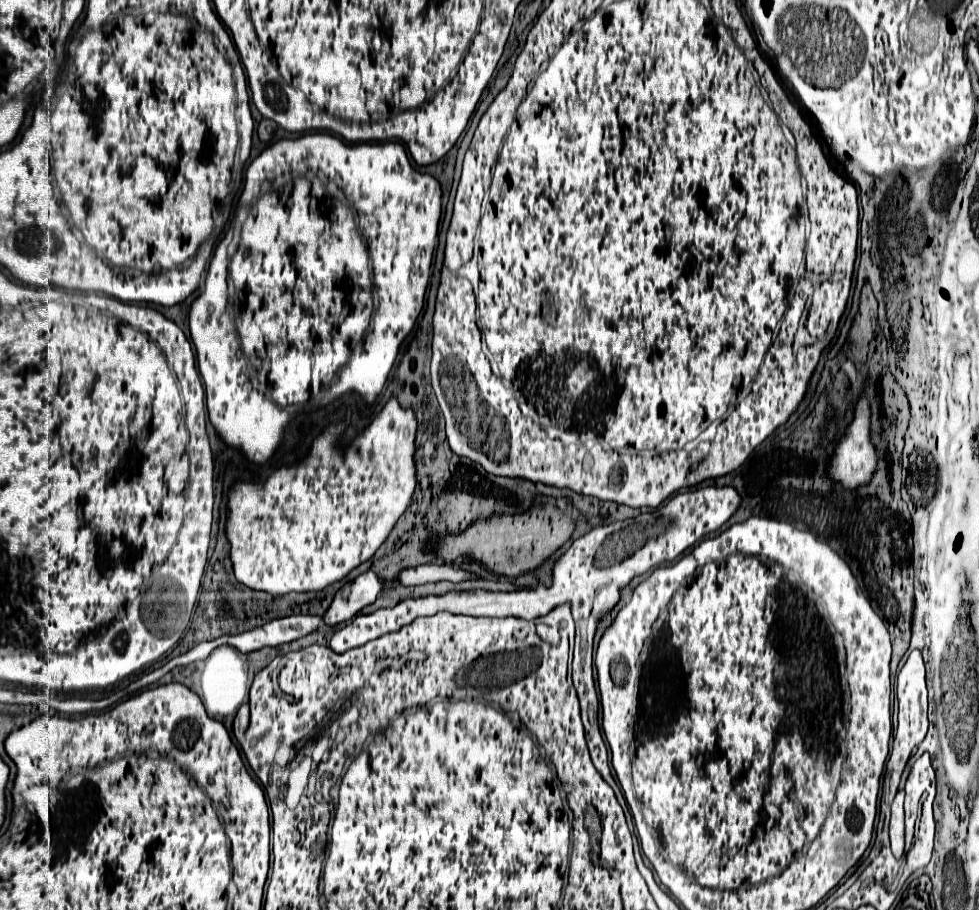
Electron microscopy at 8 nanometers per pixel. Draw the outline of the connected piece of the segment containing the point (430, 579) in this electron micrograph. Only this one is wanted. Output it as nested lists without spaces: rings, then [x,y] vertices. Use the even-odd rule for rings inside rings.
[[[418,565],[412,569],[400,571],[400,585],[424,585],[424,583],[438,583],[438,581],[452,581],[452,583],[462,583],[476,579],[472,571],[466,569],[454,569],[452,565]]]

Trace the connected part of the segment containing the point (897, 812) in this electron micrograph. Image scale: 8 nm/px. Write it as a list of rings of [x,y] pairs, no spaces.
[[[900,787],[894,803],[891,804],[889,838],[894,857],[900,859],[904,853],[904,789],[902,787]]]

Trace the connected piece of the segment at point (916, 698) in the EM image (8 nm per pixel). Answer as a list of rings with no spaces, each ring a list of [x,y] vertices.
[[[912,651],[908,661],[904,663],[904,667],[898,673],[896,679],[896,701],[898,701],[898,727],[896,727],[896,735],[892,741],[892,751],[890,751],[890,759],[886,763],[886,773],[884,773],[884,793],[888,793],[890,797],[896,795],[898,785],[900,785],[900,777],[902,771],[910,759],[912,749],[926,737],[928,731],[928,701],[926,701],[926,681],[924,681],[924,661],[922,661],[922,653],[920,651]]]

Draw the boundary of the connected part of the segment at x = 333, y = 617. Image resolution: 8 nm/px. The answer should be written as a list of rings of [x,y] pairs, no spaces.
[[[366,571],[358,575],[352,583],[346,583],[336,593],[330,609],[324,615],[324,623],[338,625],[338,623],[350,621],[358,611],[374,603],[382,589],[384,589],[384,579],[378,577],[374,571]]]

